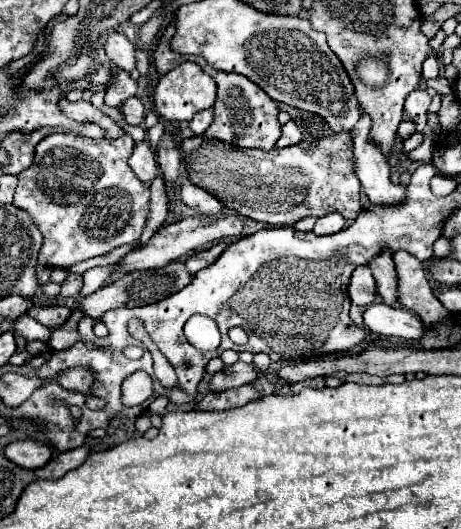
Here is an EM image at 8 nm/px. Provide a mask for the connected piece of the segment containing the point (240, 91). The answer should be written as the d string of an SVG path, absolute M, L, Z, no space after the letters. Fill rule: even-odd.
M208 68L208 74L216 80L218 98L214 102L214 122L206 128L206 138L218 138L222 142L240 146L240 148L260 148L270 150L280 138L278 122L278 102L274 102L260 86L254 86L252 80L242 78L234 72L220 72Z

